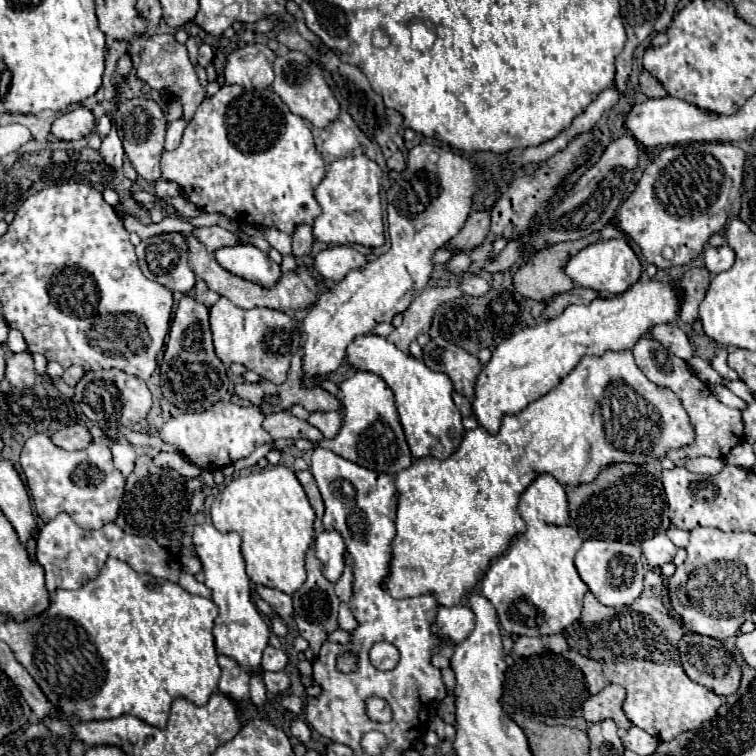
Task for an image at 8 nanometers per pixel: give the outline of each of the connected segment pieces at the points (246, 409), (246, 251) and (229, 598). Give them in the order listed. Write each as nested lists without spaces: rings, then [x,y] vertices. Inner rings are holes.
[[[216,402],[212,408],[204,412],[184,412],[168,420],[160,428],[158,436],[162,438],[162,442],[176,446],[180,454],[184,454],[192,464],[196,464],[202,470],[210,470],[210,466],[224,468],[232,462],[248,458],[256,446],[272,442],[268,432],[264,432],[262,428],[262,420],[264,414],[252,404],[240,406],[230,402]]]
[[[238,244],[220,248],[214,252],[218,264],[232,272],[234,276],[240,276],[244,280],[250,280],[258,286],[270,288],[278,282],[282,276],[280,266],[262,250],[258,250],[252,244]]]
[[[204,522],[194,526],[192,542],[196,548],[198,558],[202,560],[204,568],[204,584],[212,590],[212,602],[218,606],[218,618],[214,620],[214,642],[216,652],[236,660],[240,666],[246,668],[250,676],[262,676],[260,660],[262,652],[268,646],[270,627],[258,614],[252,598],[250,598],[250,578],[244,570],[244,558],[240,554],[240,536],[236,532],[222,534],[212,524]]]

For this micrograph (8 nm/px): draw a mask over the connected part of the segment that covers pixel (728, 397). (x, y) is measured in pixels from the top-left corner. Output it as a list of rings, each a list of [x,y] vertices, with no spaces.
[[[718,384],[718,386],[712,386],[712,392],[718,396],[718,400],[730,408],[736,408],[736,410],[746,410],[746,402],[742,398],[738,398],[732,390],[728,390],[726,386]]]

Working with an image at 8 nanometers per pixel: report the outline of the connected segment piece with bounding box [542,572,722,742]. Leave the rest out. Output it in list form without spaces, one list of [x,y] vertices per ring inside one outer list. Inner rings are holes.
[[[646,572],[644,590],[630,608],[608,608],[600,604],[592,596],[592,592],[586,592],[580,620],[568,626],[562,634],[544,636],[542,640],[548,650],[562,654],[566,660],[572,660],[576,666],[580,666],[580,670],[586,676],[590,694],[598,694],[608,684],[624,686],[628,692],[624,712],[632,720],[632,724],[646,730],[648,734],[656,736],[662,742],[670,742],[678,734],[696,730],[702,722],[714,718],[722,704],[720,696],[716,696],[712,690],[688,680],[678,656],[678,640],[682,636],[684,636],[682,624],[668,612],[668,608],[662,602],[662,576],[656,572]]]

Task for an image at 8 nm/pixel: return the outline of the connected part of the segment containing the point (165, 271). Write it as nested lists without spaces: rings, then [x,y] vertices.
[[[158,234],[152,236],[148,240],[142,240],[136,246],[136,256],[138,256],[138,264],[140,268],[146,272],[146,268],[150,270],[150,278],[154,278],[158,284],[170,288],[170,290],[178,290],[182,294],[186,294],[188,290],[194,288],[194,272],[188,266],[188,246],[186,246],[186,236],[184,234]]]

